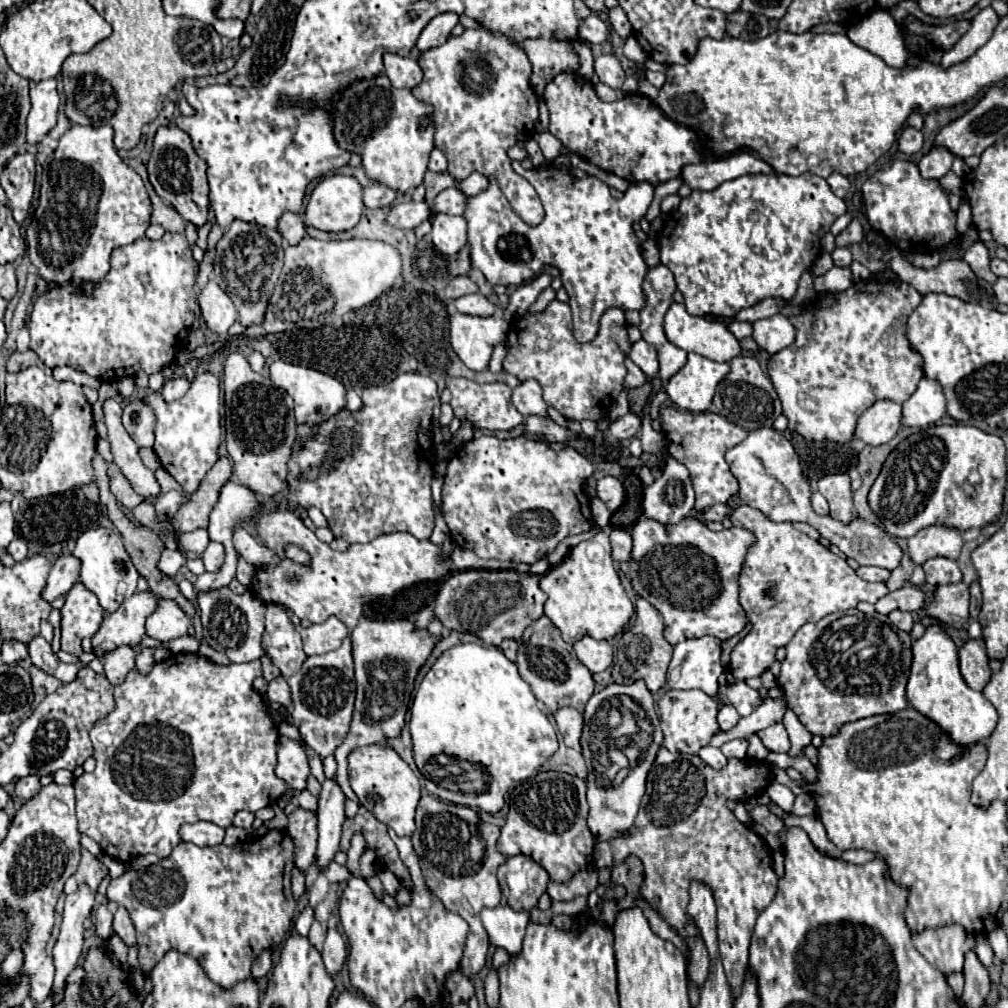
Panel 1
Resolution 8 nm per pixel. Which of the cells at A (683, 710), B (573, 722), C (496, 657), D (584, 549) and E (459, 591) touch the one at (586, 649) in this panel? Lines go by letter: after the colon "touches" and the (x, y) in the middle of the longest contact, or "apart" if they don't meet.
A: apart
B: apart
C: apart
D: touches (592, 637)
E: apart

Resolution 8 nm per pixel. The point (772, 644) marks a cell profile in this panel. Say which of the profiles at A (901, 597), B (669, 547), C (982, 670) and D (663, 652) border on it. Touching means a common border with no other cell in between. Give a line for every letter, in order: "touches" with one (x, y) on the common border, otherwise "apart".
A: touches (880, 598)
B: touches (742, 568)
C: apart
D: apart

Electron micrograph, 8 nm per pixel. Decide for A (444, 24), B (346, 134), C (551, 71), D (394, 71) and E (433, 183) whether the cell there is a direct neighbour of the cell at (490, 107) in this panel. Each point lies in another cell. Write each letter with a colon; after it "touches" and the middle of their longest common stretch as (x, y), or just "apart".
A: touches (436, 46)
B: touches (424, 116)
C: touches (531, 71)
D: touches (422, 74)
E: touches (451, 176)

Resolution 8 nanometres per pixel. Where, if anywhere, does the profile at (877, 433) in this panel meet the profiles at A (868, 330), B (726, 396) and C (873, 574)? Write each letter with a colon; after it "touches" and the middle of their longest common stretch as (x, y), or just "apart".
A: touches (869, 407)
B: apart
C: apart

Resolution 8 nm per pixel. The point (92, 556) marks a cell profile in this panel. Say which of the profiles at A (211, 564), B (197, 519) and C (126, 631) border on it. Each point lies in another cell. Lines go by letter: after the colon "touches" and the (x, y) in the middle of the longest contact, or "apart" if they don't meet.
A: apart
B: apart
C: touches (121, 603)

